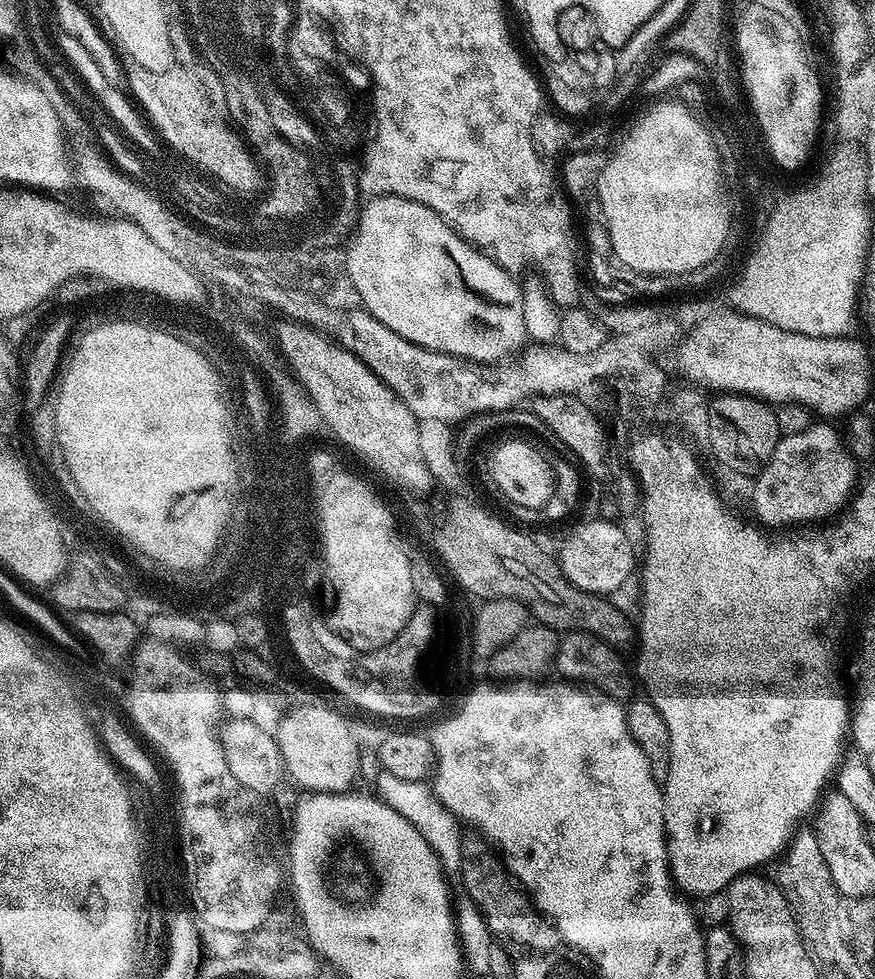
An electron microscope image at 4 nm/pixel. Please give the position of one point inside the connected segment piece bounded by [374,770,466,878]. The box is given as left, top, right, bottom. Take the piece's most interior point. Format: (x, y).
(414, 799)

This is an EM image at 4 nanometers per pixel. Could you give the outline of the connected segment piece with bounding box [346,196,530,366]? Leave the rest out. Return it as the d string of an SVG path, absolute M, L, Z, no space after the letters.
M378 196L369 199L367 203L368 205L365 203L359 209L359 220L356 221L354 235L351 237L350 243L346 248L346 276L351 281L356 277L354 272L366 272L366 270L370 270L370 272L378 272L378 274L372 274L372 276L378 276L378 282L380 282L382 280L380 278L380 272L390 272L390 282L404 282L406 298L412 298L410 310L414 310L414 320L410 322L410 332L408 332L408 340L410 342L414 342L418 346L429 348L435 352L441 352L445 349L446 344L444 342L452 342L452 345L450 345L452 355L459 356L461 360L475 362L480 366L489 366L488 364L490 366L495 365L501 355L504 355L504 352L525 347L530 335L525 331L525 322L523 321L525 312L521 300L520 286L513 277L509 276L505 268L499 268L479 248L473 246L469 241L463 240L437 212L430 210L426 206L422 206L418 202L407 200L401 196Z

